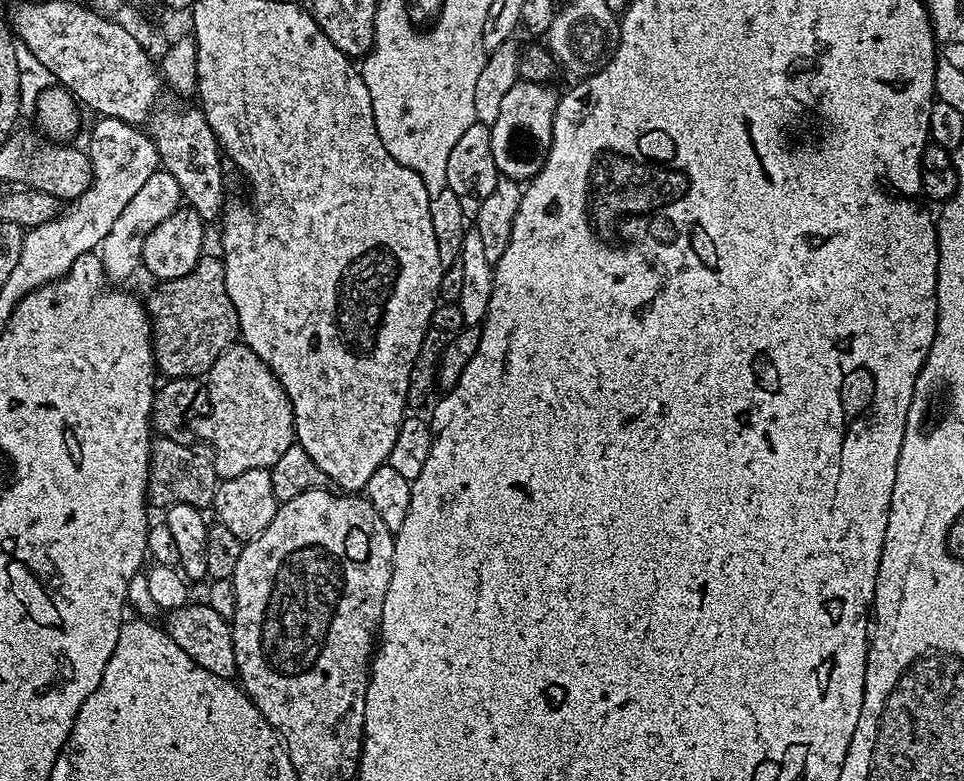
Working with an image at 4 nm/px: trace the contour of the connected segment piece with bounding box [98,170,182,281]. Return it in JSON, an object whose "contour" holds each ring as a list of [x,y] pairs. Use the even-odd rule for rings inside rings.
{"contour":[[[159,170],[143,183],[141,190],[123,207],[122,214],[114,221],[110,232],[102,238],[98,247],[98,255],[104,267],[105,277],[112,280],[128,280],[141,267],[142,246],[146,246],[146,238],[154,226],[166,222],[170,214],[174,214],[182,206],[182,197],[178,182],[169,172]]]}

